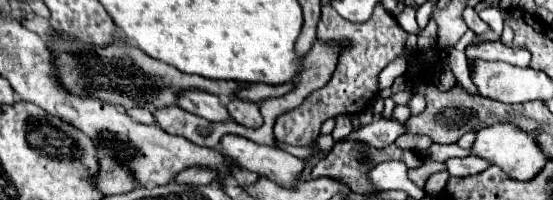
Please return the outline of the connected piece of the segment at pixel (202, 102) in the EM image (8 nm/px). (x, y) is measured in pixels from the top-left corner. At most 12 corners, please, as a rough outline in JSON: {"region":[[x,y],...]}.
{"region":[[186,91],[178,107],[212,123],[232,121],[216,95]]}

